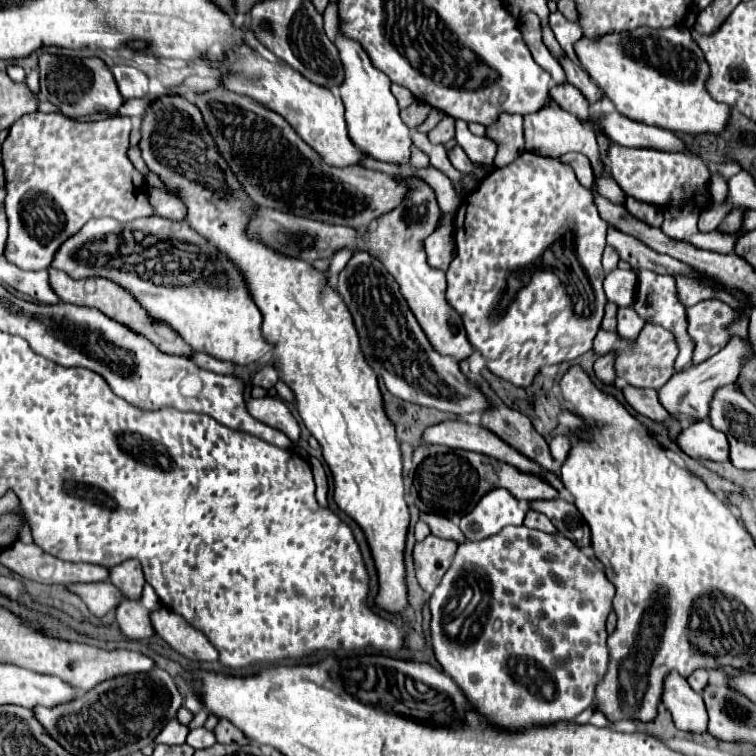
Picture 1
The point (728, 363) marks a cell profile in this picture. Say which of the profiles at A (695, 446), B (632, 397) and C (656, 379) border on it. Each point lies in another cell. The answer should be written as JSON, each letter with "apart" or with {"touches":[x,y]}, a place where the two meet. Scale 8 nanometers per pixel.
{"A":{"touches":[700,419]},"B":{"touches":[663,405]},"C":{"touches":[667,381]}}

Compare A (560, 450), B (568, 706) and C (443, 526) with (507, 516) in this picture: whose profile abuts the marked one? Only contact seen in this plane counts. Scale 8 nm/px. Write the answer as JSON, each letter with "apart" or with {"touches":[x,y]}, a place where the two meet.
{"A":"apart","B":{"touches":[495,533]},"C":{"touches":[461,532]}}

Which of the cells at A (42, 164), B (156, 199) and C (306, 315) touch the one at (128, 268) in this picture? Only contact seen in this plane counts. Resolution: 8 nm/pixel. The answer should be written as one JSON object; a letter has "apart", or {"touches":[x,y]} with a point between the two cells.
{"A":{"touches":[89,221]},"B":{"touches":[168,218]},"C":{"touches":[242,281]}}

